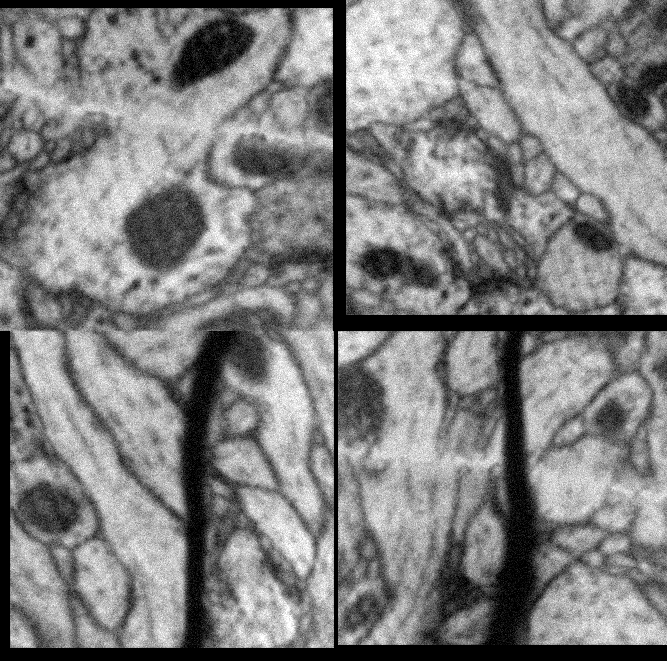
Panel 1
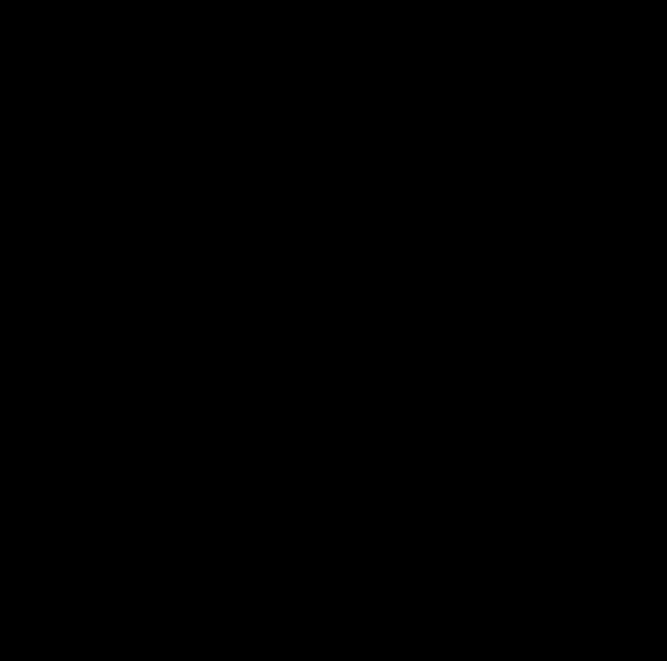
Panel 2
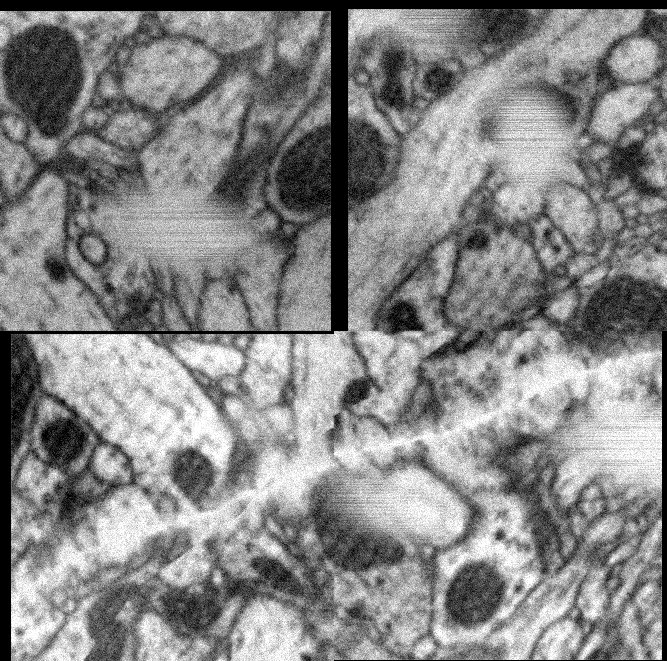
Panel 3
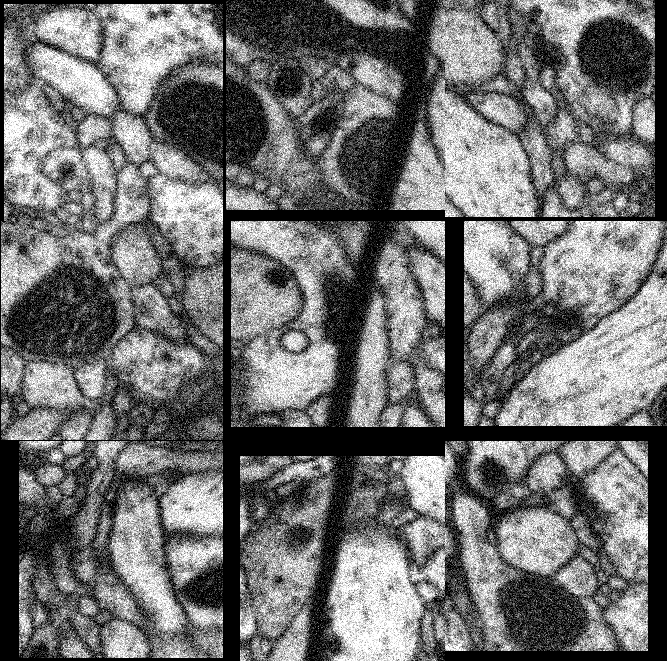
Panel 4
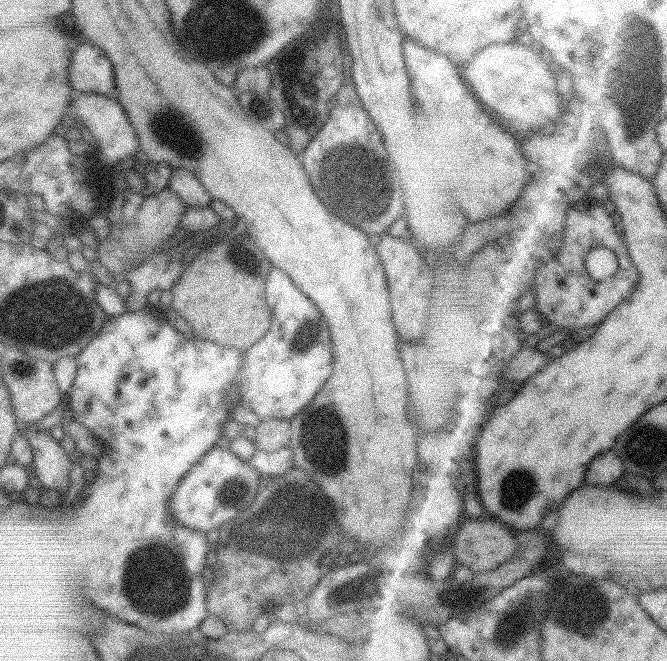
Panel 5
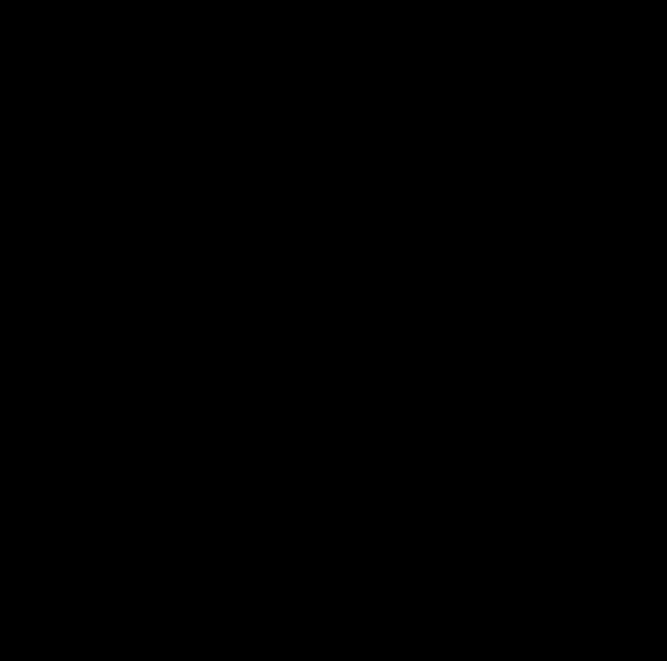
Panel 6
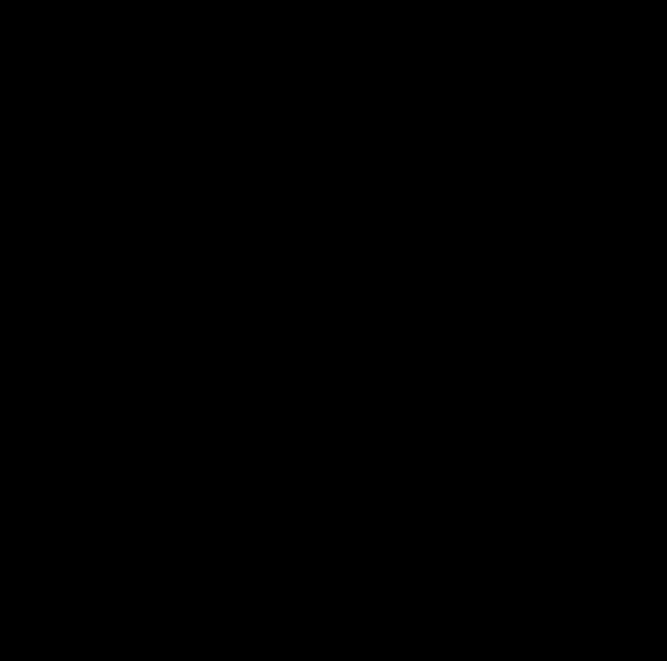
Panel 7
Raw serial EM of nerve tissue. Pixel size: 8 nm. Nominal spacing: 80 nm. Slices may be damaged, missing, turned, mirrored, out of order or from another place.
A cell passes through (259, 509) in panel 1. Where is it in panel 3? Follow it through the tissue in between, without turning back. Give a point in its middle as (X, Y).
(139, 394)

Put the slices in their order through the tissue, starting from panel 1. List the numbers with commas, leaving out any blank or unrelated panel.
1, 5, 3, 4

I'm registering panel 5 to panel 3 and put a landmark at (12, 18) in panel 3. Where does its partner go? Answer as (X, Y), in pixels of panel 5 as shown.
(660, 8)

